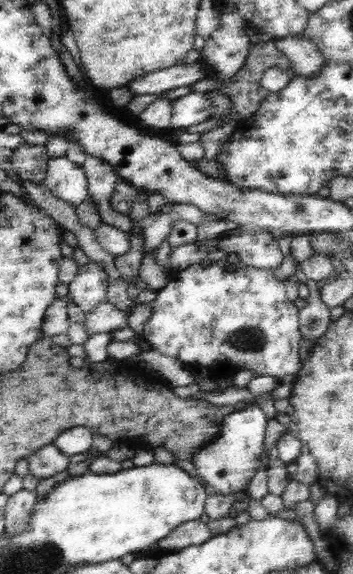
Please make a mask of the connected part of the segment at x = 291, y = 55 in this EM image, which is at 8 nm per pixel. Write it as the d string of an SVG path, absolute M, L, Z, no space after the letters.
M301 35L276 39L276 47L289 59L290 68L297 75L312 77L325 63L325 57L317 50L317 43L301 38Z

